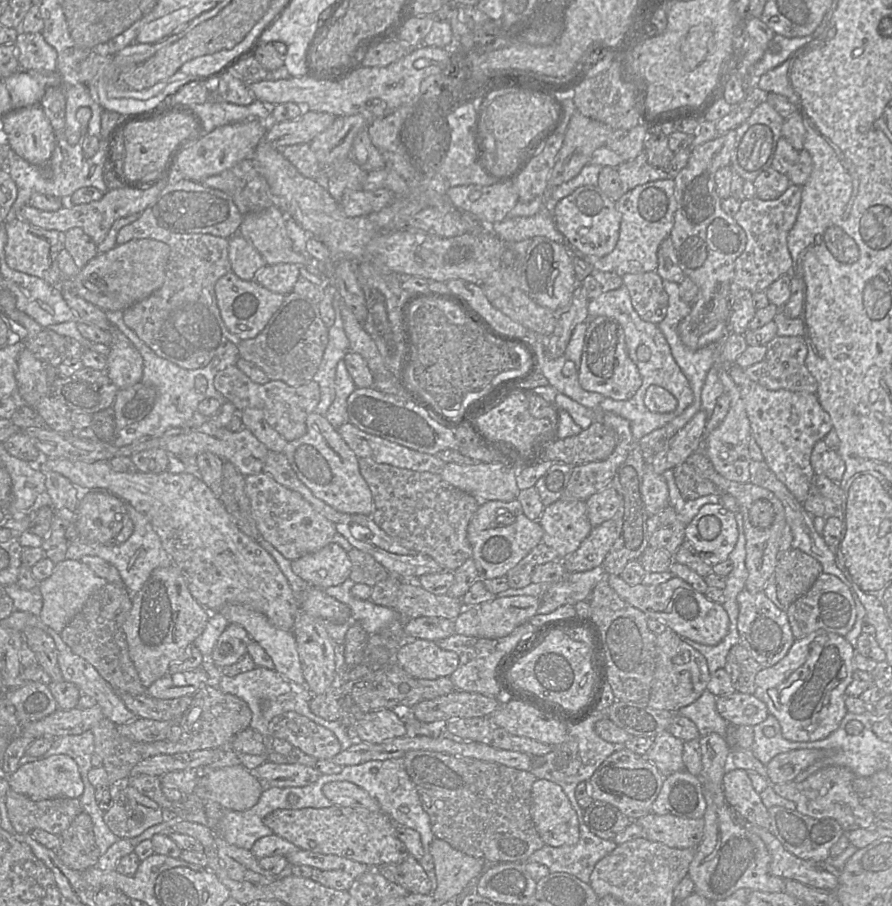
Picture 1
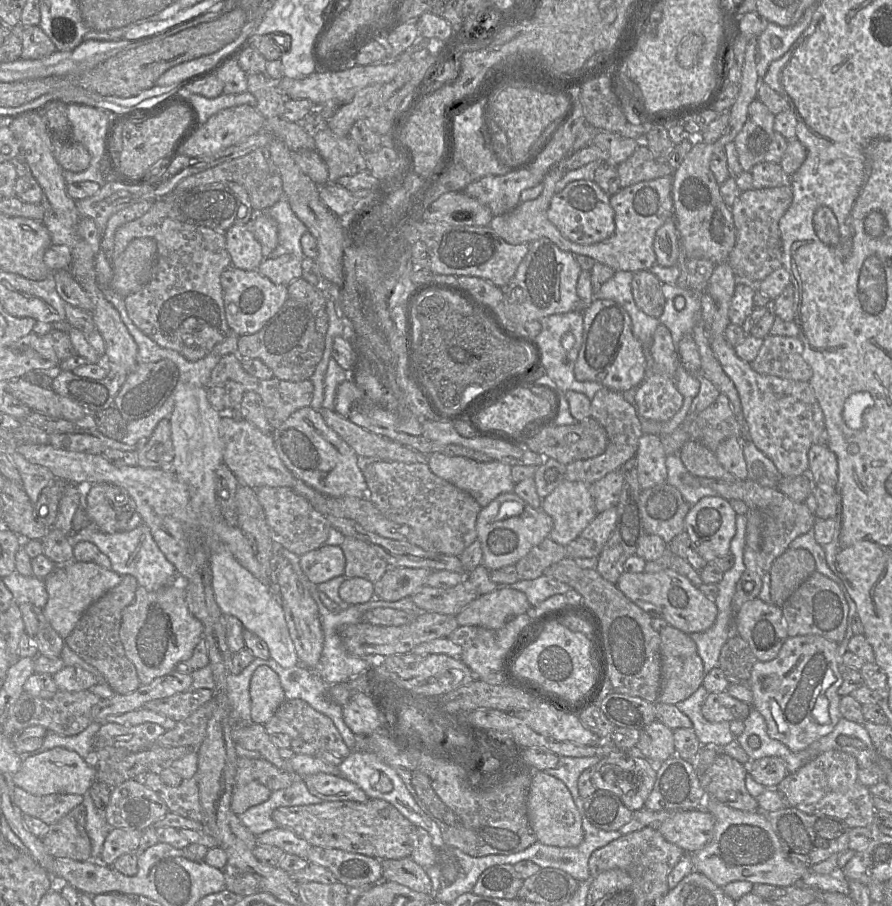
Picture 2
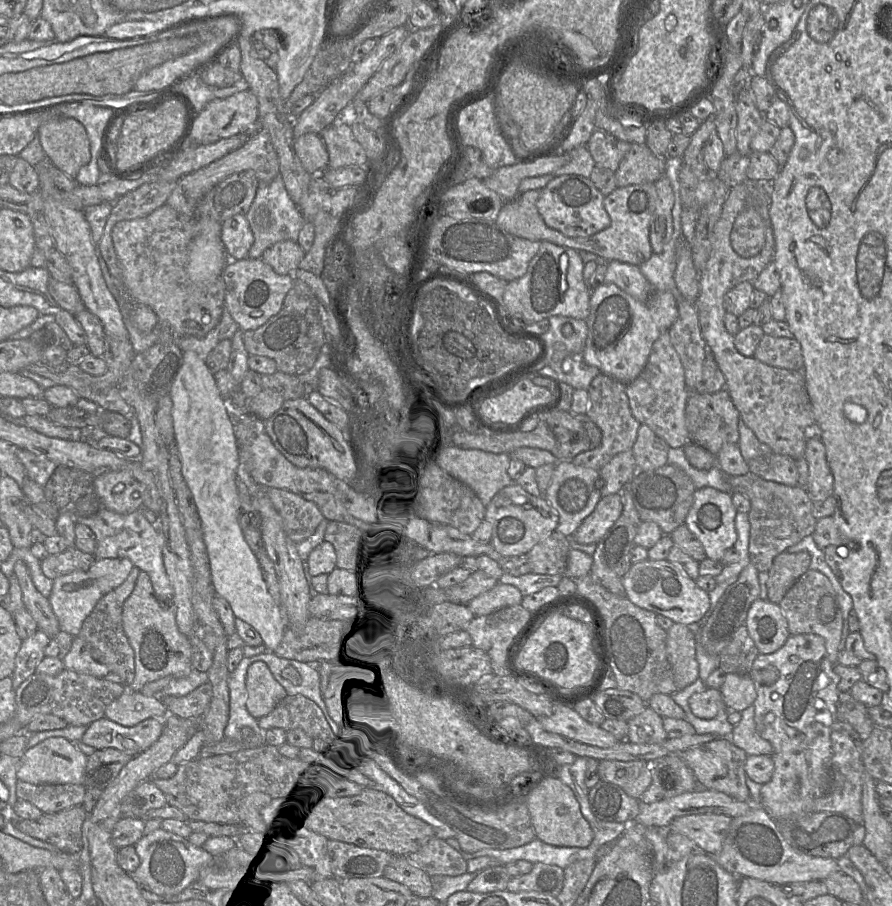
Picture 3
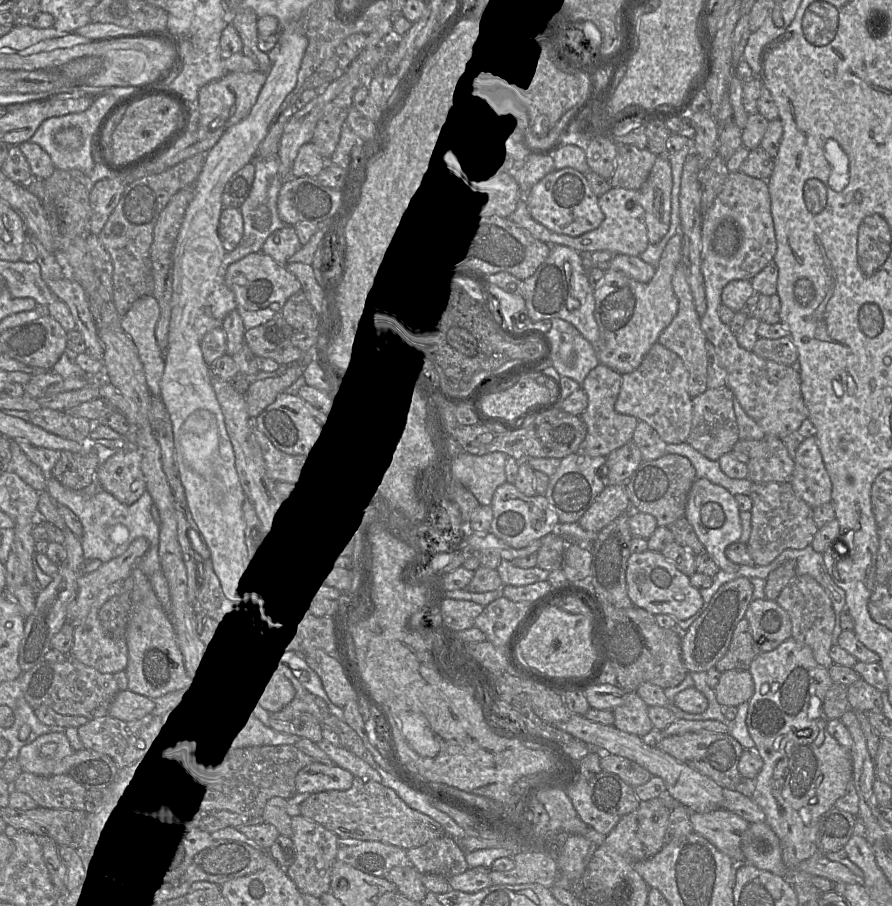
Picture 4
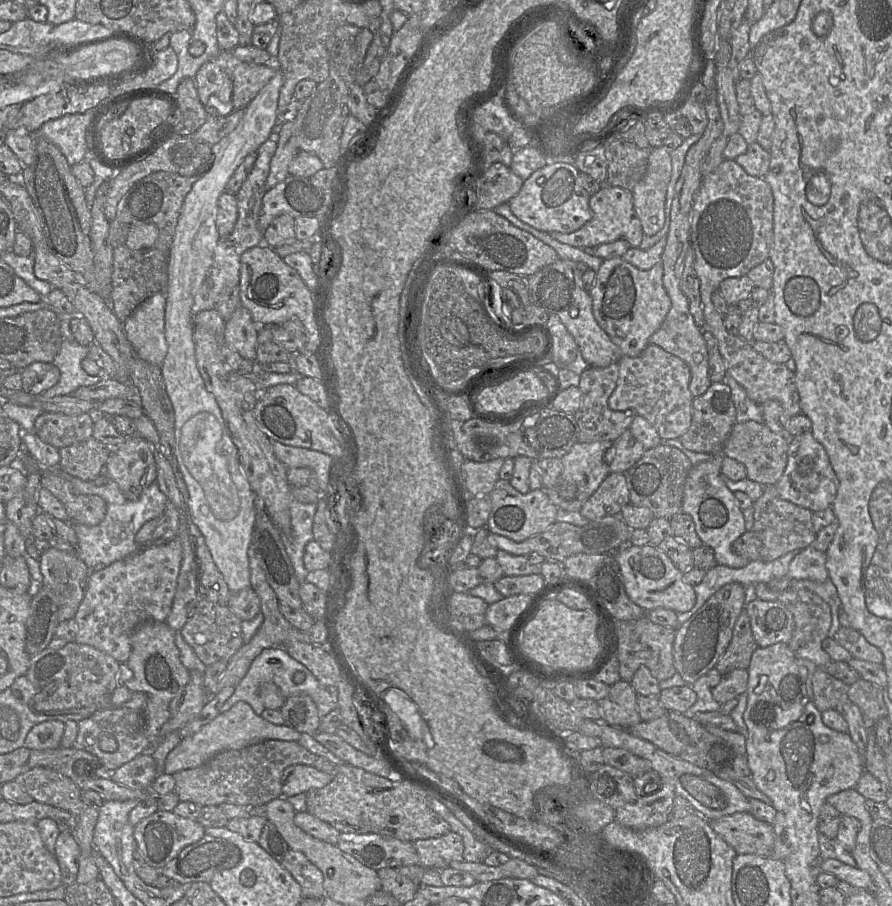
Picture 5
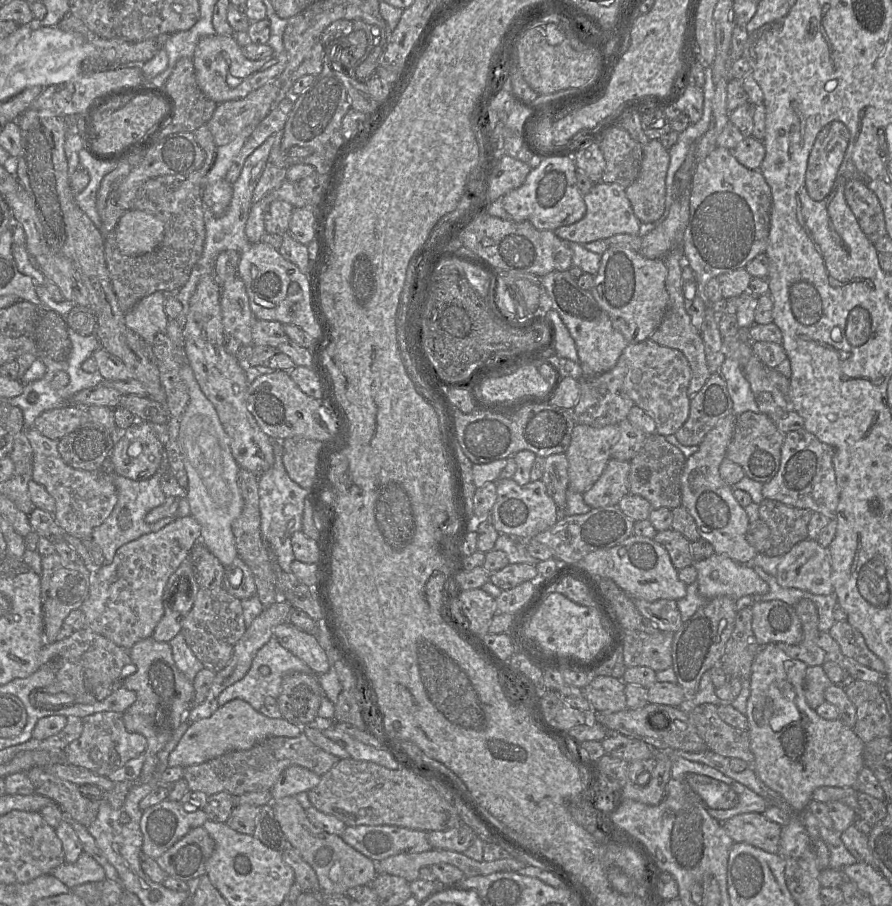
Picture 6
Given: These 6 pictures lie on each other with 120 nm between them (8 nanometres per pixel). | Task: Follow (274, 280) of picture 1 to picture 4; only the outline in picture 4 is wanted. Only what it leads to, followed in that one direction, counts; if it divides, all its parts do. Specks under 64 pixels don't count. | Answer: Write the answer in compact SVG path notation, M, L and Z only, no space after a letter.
M286 225L274 231L265 241L262 252L277 263L287 265L288 259L302 248L294 226Z

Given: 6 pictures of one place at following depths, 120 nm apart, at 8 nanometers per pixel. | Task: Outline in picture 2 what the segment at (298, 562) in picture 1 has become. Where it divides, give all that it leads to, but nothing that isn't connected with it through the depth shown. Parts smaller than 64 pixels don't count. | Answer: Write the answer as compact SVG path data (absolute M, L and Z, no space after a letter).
M324 545L301 556L299 564L308 580L317 586L344 575L346 560L339 546Z

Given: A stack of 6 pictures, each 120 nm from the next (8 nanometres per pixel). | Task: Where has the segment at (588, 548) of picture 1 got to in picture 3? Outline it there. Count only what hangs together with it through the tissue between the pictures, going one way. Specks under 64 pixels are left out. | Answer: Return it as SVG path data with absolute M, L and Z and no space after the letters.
M620 493L601 497L593 512L573 534L579 544L596 544L618 520L623 511Z

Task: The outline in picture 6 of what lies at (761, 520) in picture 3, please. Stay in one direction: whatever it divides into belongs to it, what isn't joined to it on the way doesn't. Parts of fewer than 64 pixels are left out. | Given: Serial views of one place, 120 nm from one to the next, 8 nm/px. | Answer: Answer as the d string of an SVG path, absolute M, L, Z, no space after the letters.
M763 499L759 504L759 519L770 529L767 556L783 556L798 542L808 538L808 524L812 511L785 505L776 500Z

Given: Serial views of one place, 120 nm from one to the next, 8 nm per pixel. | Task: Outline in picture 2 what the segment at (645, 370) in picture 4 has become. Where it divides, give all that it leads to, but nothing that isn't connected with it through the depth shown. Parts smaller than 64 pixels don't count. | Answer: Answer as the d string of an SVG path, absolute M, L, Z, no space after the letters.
M659 324L653 335L647 359L647 376L638 386L635 394L636 410L640 417L665 422L670 420L681 408L683 397L676 388L674 376L680 364L678 351L673 343L669 329Z

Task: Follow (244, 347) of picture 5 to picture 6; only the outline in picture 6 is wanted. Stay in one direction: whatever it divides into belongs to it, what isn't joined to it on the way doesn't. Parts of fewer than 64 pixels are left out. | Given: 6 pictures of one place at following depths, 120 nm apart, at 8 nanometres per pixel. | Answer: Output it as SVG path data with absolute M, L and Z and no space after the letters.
M239 276L221 285L221 313L225 335L235 337L242 345L253 345L252 329L256 318Z

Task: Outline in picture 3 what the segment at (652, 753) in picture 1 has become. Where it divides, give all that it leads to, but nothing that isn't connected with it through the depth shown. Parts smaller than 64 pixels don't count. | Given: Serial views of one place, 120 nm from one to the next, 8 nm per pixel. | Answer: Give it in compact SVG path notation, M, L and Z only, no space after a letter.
M651 707L630 719L628 741L635 744L656 744L668 738L663 727L663 718Z

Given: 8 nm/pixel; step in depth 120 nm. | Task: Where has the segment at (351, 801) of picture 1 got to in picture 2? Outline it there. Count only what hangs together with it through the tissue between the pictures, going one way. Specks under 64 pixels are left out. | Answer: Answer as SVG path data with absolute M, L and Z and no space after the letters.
M317 773L301 778L309 792L322 801L365 802L369 799L357 784L340 775Z

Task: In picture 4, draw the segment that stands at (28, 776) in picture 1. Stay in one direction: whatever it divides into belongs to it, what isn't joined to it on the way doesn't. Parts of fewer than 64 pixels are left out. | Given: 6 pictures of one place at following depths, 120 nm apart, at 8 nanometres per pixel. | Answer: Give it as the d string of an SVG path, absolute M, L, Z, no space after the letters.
M51 732L23 746L17 758L24 772L53 776L68 774L73 753L65 733Z

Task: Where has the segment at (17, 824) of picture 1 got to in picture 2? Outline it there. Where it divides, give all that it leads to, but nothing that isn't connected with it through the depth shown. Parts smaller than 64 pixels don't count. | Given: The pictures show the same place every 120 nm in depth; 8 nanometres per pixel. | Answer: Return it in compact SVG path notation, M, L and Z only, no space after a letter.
M15 786L14 801L25 815L52 825L83 803L83 796L76 794L49 794L36 796Z

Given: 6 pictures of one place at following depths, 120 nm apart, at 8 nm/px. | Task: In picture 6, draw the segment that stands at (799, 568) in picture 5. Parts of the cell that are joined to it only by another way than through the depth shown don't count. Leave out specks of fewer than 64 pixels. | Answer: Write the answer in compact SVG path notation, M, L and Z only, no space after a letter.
M816 540L798 542L782 556L776 579L784 588L796 588L815 595L833 593L828 549Z

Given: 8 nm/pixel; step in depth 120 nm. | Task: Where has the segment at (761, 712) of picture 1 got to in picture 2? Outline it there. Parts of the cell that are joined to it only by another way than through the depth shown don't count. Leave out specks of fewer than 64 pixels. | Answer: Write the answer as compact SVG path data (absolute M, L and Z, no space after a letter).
M727 692L709 693L702 705L702 714L710 722L745 721L752 708Z

